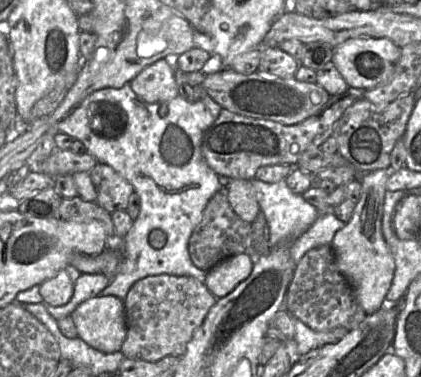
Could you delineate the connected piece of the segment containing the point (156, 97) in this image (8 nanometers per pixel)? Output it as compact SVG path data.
M165 58L145 67L131 81L131 88L148 103L166 103L179 95L173 70Z

